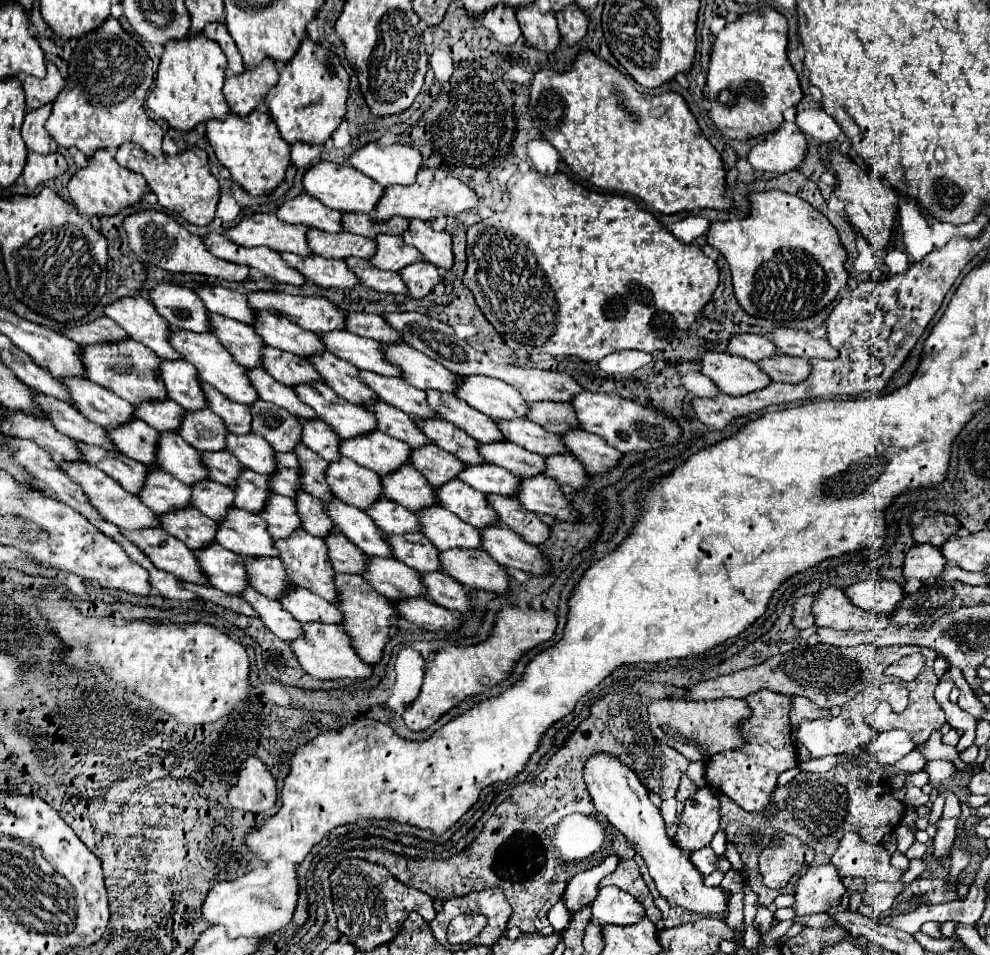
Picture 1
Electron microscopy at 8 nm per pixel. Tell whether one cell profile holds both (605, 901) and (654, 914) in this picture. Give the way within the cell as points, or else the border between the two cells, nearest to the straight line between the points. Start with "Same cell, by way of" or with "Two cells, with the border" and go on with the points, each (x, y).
Two cells, with the border (599, 890), (606, 886), (618, 886), (618, 888), (629, 892), (640, 902), (644, 907), (645, 915)

